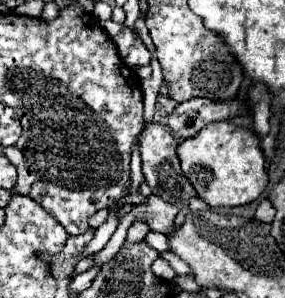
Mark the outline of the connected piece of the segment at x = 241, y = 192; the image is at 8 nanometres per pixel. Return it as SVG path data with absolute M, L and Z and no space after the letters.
M215 122L193 138L177 146L183 174L191 180L199 198L209 206L243 206L261 196L269 178L265 172L265 156L261 138L251 130L233 122Z

